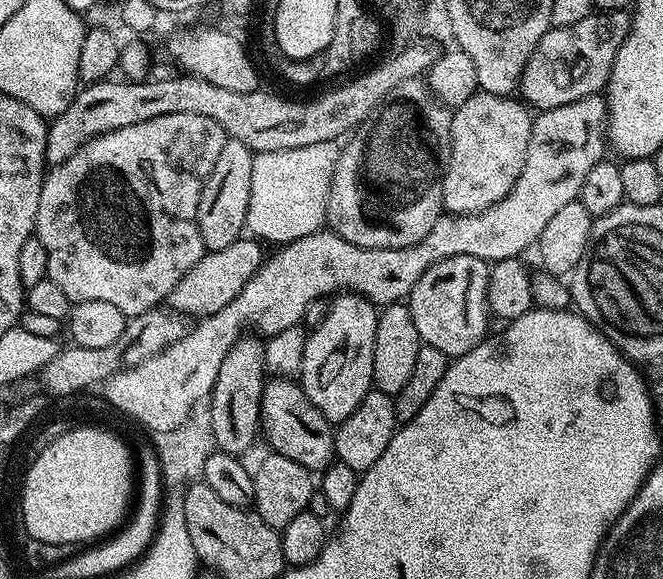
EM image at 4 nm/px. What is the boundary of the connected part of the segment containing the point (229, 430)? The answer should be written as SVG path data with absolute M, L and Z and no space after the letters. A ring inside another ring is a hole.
M241 338L226 354L222 370L212 387L212 430L215 447L231 456L243 457L252 448L260 432L260 399L266 383L264 367L265 341L260 338Z

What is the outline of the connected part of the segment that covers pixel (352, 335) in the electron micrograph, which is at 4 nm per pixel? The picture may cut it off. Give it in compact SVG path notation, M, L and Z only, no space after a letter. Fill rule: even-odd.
M345 291L329 303L328 313L305 337L298 380L310 402L331 424L349 417L372 390L377 319L377 305L362 295Z

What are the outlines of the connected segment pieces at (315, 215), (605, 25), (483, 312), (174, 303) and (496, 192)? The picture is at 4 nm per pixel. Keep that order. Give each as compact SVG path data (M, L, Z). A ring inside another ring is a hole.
M334 140L314 142L314 146L298 146L290 150L257 152L252 157L250 170L250 206L248 207L247 231L261 241L270 240L283 246L292 240L321 231L328 218L328 199L332 186L332 175L340 157L341 145Z
M627 9L600 10L574 26L550 28L524 68L520 87L523 99L531 107L544 111L603 91L618 50L632 28L631 17Z
M455 256L430 266L430 270L426 270L422 278L418 278L406 303L412 311L414 326L423 343L441 350L449 358L455 358L464 356L487 337L490 330L489 271L489 265L485 261L473 256Z
M241 238L230 242L226 250L205 251L202 259L184 275L182 282L174 286L170 297L171 307L188 318L203 318L220 312L222 306L230 303L244 289L246 282L250 282L250 278L265 262L266 253L260 247L262 244L259 239Z
M477 91L453 111L452 153L444 171L444 206L451 215L485 212L514 190L526 162L533 121L529 109L517 100Z

